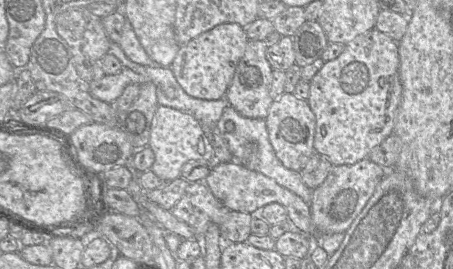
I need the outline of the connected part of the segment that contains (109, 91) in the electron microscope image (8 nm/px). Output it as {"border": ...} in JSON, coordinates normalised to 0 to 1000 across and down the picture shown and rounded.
{"border":[[[283,253],[249,279],[232,279],[221,297],[203,297],[196,309],[199,349],[223,375],[245,383],[260,364],[278,320],[287,312],[316,312],[316,290]]]}

